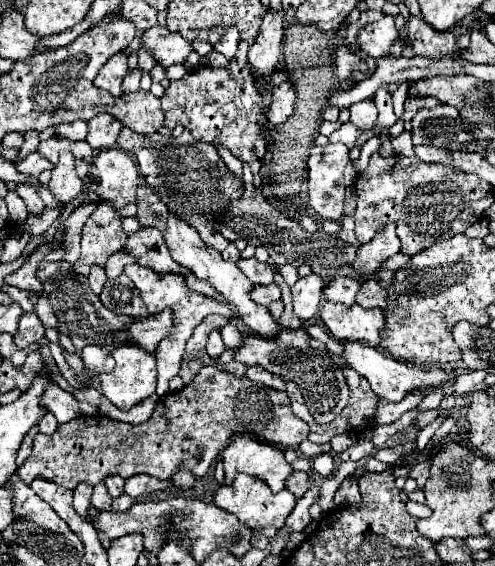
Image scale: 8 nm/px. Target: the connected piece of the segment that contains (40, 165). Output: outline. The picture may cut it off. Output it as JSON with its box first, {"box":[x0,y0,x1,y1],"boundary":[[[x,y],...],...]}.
{"box":[16,152,54,176],"boundary":[[[38,152],[28,154],[22,162],[16,164],[16,170],[22,172],[22,174],[26,174],[26,176],[38,176],[40,172],[44,172],[44,170],[52,170],[52,168],[54,168],[54,164],[48,162],[46,158],[42,158]]]}

